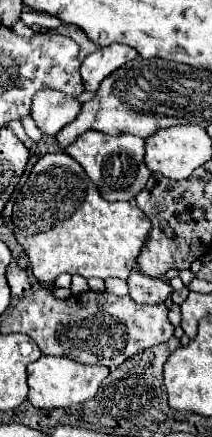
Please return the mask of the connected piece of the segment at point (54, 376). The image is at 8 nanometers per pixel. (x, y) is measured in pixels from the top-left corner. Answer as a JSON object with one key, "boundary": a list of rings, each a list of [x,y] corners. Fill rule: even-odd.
{"boundary":[[[41,356],[37,362],[27,366],[27,400],[37,408],[67,408],[71,404],[81,404],[97,394],[99,384],[107,376],[107,372],[107,366],[89,366],[65,356]]]}

